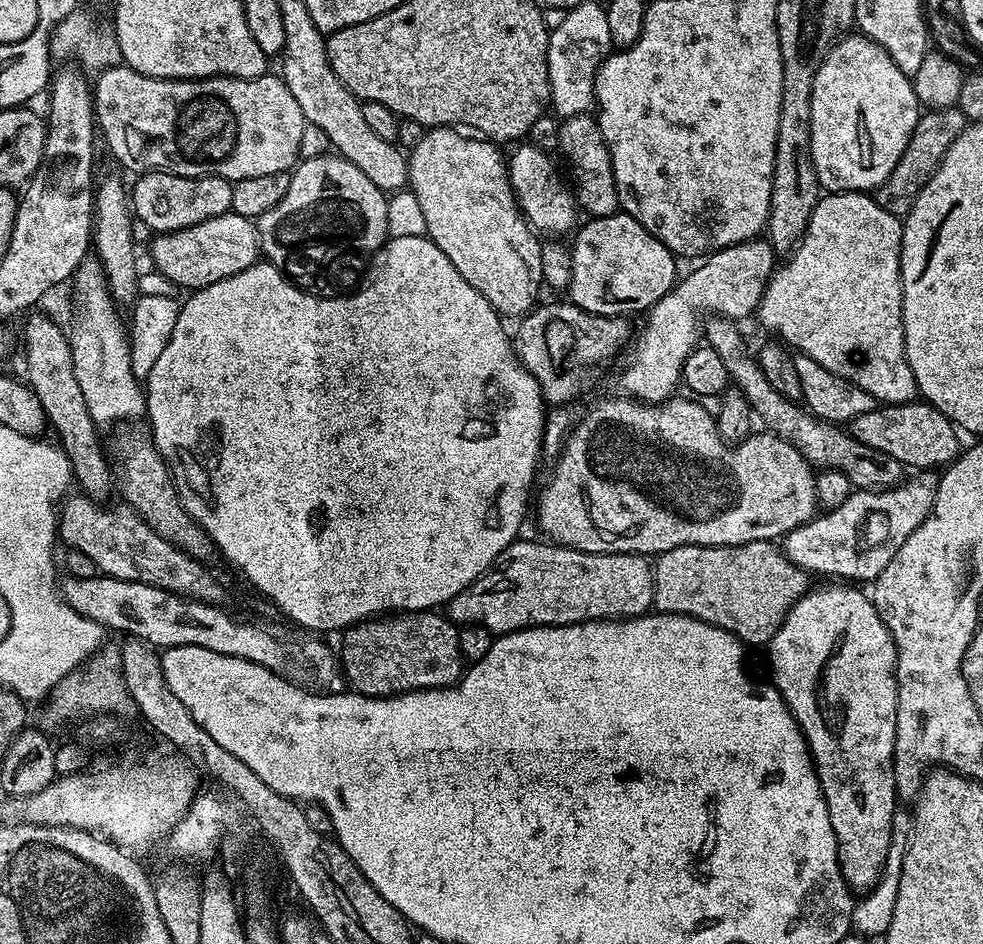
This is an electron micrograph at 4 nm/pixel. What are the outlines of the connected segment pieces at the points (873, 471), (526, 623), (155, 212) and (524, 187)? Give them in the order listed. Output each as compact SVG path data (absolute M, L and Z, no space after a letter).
M712 316L703 325L702 336L707 347L713 348L720 355L728 376L747 398L753 413L759 419L762 418L765 427L795 445L813 467L846 474L855 489L892 488L903 481L904 465L896 458L885 451L874 450L858 442L843 427L817 418L797 401L788 400L780 391L774 390L772 384L766 380L766 374L762 372L757 357L753 353L750 355L738 328L737 321L729 320L726 316Z
M517 538L512 541L502 554L491 564L486 571L466 590L462 590L446 605L446 615L449 620L457 626L479 626L487 632L493 634L503 634L506 632L517 632L519 628L534 628L546 624L581 624L587 620L629 620L635 616L643 616L653 607L652 599L654 598L654 564L649 557L638 556L635 552L579 552L577 548L564 548L561 544L543 542L539 544L536 540L524 540Z
M145 172L135 177L136 185L130 188L130 203L135 219L149 228L149 233L177 232L186 230L186 226L198 226L198 222L206 222L210 218L218 218L232 211L230 194L233 181L221 176L179 176L173 172Z
M520 142L513 148L516 149L512 157L508 156L506 160L507 176L512 193L516 195L516 205L520 207L525 220L537 233L545 232L543 235L548 238L563 237L563 232L571 233L578 224L577 199L573 189L567 183L564 185L559 170L552 165L552 156L531 142Z

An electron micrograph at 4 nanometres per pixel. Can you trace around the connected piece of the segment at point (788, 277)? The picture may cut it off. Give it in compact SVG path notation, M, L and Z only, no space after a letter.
M833 192L821 195L820 201L814 206L814 214L810 214L810 222L806 226L804 236L796 245L788 260L779 265L768 279L766 290L760 299L758 317L760 324L768 332L777 332L779 339L789 349L814 358L818 366L826 366L826 370L837 372L842 378L853 380L866 394L870 394L881 405L910 404L917 399L916 379L910 370L908 360L904 356L904 327L902 326L902 278L900 277L900 247L904 225L901 217L882 210L880 203L871 195L862 192Z

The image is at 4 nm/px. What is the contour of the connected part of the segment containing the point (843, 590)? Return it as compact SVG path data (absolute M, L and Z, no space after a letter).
M844 582L829 584L832 584L829 588L813 587L794 601L782 626L768 641L766 651L772 667L771 683L782 694L798 722L812 756L812 765L816 767L816 777L830 810L830 826L834 826L842 878L849 888L863 894L876 885L884 872L892 819L898 811L894 782L898 706L896 647L867 591L859 592L856 589L859 587Z

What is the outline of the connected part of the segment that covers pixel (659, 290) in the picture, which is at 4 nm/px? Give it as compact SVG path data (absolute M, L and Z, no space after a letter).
M616 211L606 217L585 219L575 233L576 241L571 241L572 273L570 286L566 289L571 303L577 304L582 310L599 316L631 317L631 312L647 313L656 303L667 294L678 281L676 272L677 257L642 226L634 217L624 212Z

